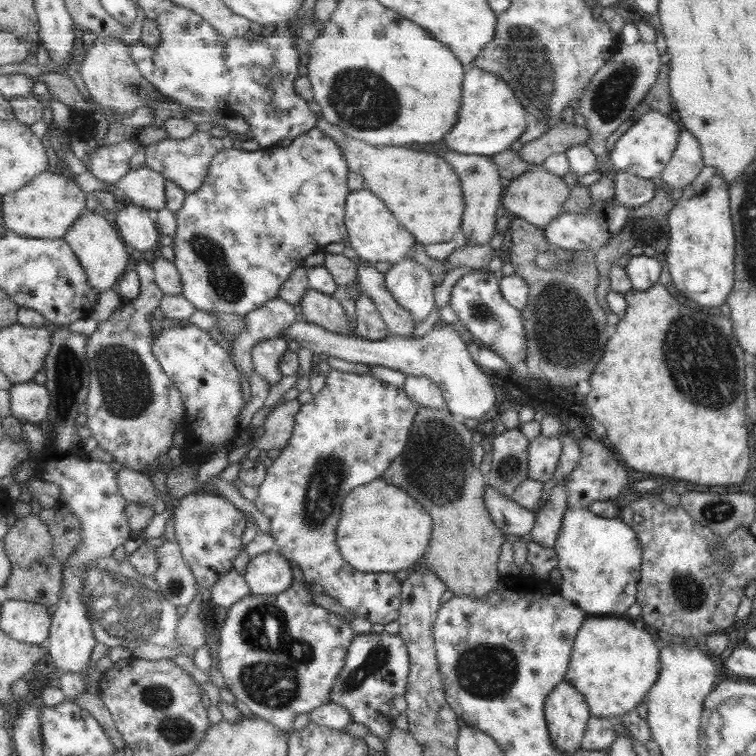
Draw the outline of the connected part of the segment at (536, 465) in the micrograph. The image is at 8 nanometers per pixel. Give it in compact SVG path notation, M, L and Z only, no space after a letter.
M538 435L529 441L528 480L545 483L552 478L560 458L562 443L556 436Z

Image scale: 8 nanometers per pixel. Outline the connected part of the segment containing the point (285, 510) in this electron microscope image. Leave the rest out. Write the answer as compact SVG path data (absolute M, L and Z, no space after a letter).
M331 369L326 377L325 387L314 395L312 401L302 405L294 437L269 468L269 475L258 488L259 495L254 502L271 519L277 550L287 559L298 563L309 585L320 584L325 593L358 617L387 625L400 618L404 581L396 578L394 573L362 572L354 568L342 554L337 530L343 515L342 506L345 506L348 495L355 488L384 478L392 463L405 454L421 405L408 396L405 388L387 384L370 373Z

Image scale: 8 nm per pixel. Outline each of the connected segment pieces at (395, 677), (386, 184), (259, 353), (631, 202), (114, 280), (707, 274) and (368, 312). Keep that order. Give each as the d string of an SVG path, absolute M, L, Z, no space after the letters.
M386 632L359 634L348 651L345 669L332 689L331 700L349 708L353 720L368 727L387 746L395 731L392 710L397 696L405 696L409 691L412 664L409 645L402 636Z
M322 117L317 124L338 141L352 171L364 177L368 188L382 197L401 223L425 245L450 242L461 235L465 224L466 199L461 176L438 152L424 152L409 146L374 146L346 134L337 124Z
M282 337L270 338L259 342L252 351L255 371L265 378L270 386L280 384L284 378L280 364L289 352L288 342L288 339Z
M615 170L615 201L618 204L638 208L653 198L652 179L645 179L624 171Z
M93 206L74 224L65 239L71 243L72 248L80 257L87 270L90 285L94 289L100 290L100 293L106 293L118 287L130 266L130 254L126 248L127 242L121 236L113 218L105 214L98 206Z
M704 167L698 176L688 186L676 194L676 201L668 217L670 238L665 253L668 262L668 272L672 277L672 284L684 297L702 306L722 306L727 303L728 296L734 288L734 255L735 236L729 207L729 184L721 177L717 168Z
M361 293L362 296L357 301L358 337L371 341L388 339L392 335L390 326L384 321L373 298L366 293Z

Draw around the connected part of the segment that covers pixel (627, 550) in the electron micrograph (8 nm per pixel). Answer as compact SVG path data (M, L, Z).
M568 507L552 551L560 560L557 568L558 572L562 574L562 580L557 586L558 591L568 600L574 601L589 616L620 616L627 608L636 603L642 551L636 532L619 517L602 518L590 512L589 507Z

